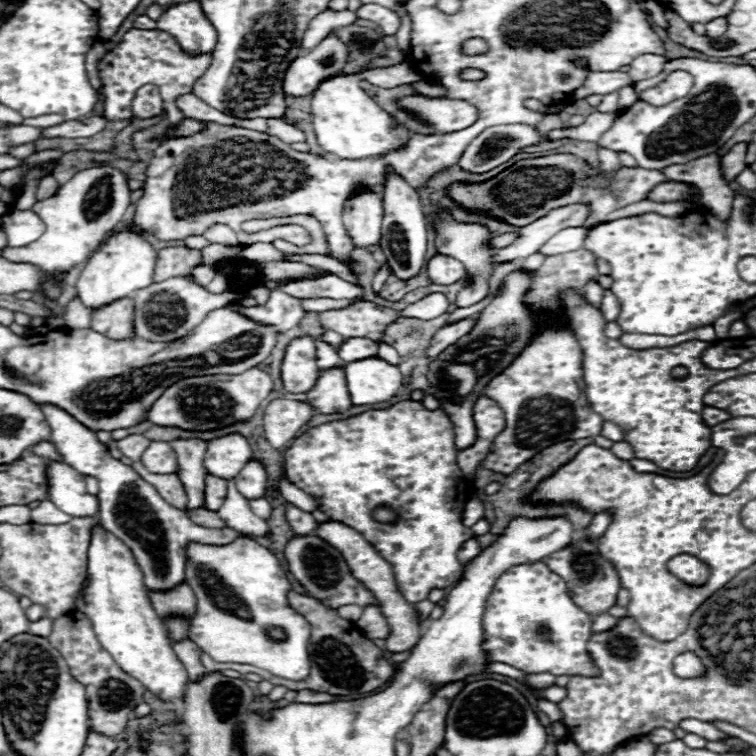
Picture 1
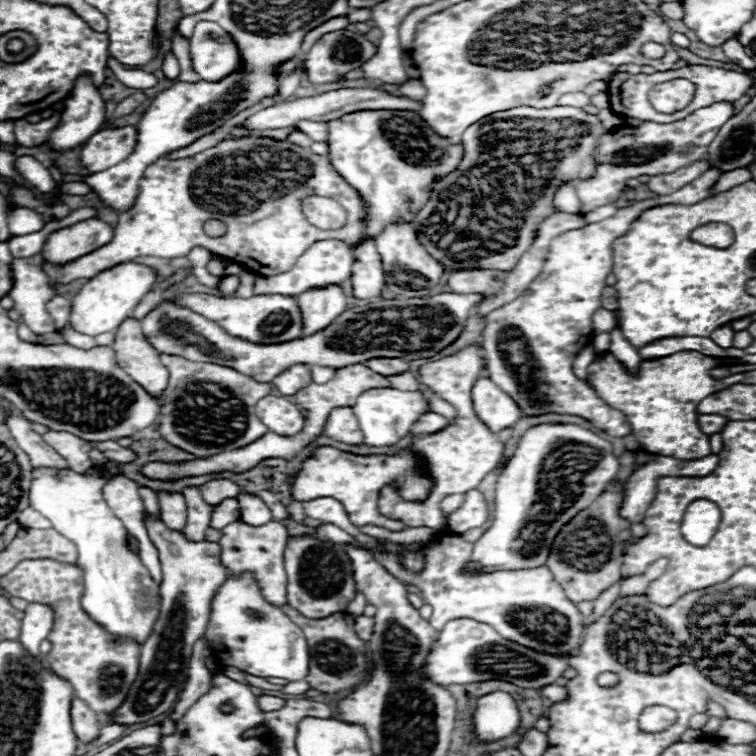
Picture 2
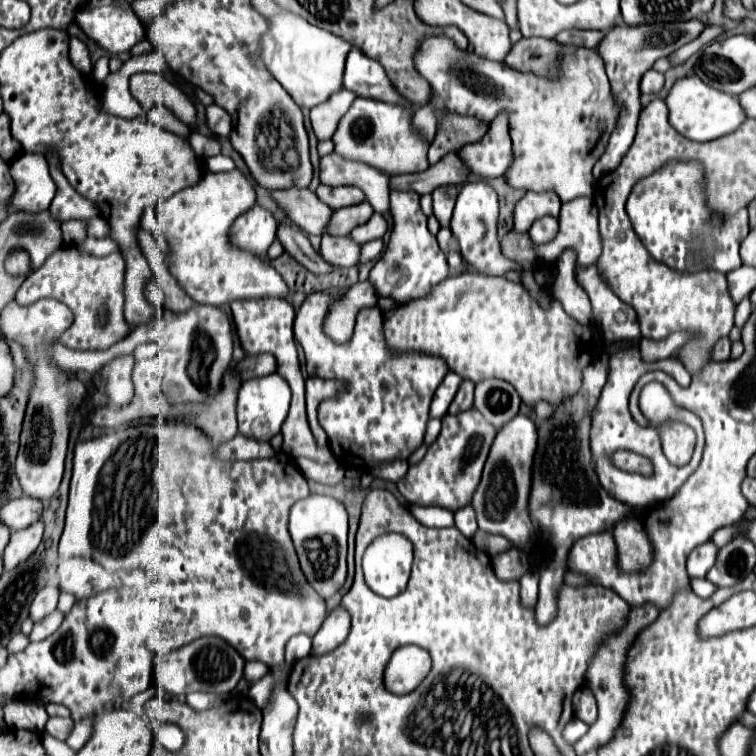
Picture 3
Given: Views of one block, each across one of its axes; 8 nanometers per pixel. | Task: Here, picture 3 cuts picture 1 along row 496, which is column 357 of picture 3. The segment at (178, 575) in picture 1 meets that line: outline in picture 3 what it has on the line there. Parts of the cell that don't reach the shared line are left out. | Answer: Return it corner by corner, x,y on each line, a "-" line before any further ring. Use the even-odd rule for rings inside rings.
356,98
350,110
342,116
338,130
332,138
334,152
346,160
364,162
384,174
408,174
422,172
430,164
428,162
428,142
412,128
412,114
404,108
396,108
394,104
386,104
370,98

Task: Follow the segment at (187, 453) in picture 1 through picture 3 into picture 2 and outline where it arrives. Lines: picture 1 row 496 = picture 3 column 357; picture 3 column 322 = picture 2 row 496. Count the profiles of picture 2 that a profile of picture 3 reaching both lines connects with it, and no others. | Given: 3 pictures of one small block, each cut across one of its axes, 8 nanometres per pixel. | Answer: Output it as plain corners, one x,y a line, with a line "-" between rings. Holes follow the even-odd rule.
198,486
184,488
184,498
188,504
188,522
186,522
184,534
190,540
204,540
204,532
210,526
212,506
204,504
204,498
200,496

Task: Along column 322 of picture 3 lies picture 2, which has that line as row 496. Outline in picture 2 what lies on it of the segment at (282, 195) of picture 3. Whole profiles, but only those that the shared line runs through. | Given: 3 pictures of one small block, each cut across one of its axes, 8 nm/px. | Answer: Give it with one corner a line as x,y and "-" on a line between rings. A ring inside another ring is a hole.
228,478
210,480
210,482
202,484
200,490
202,490
202,498
204,498
208,504
212,504
212,506
220,504
220,500
224,500
224,498
234,498
234,496
240,492
238,484
232,482
232,480
228,480

